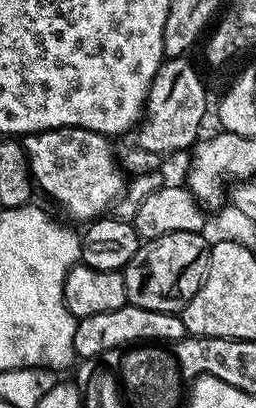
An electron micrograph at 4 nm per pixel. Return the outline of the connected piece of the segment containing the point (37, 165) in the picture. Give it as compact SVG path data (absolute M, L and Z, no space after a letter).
M53 128L47 132L31 132L24 147L30 163L30 175L74 220L93 222L110 208L125 186L127 177L112 145L111 137L87 128Z

